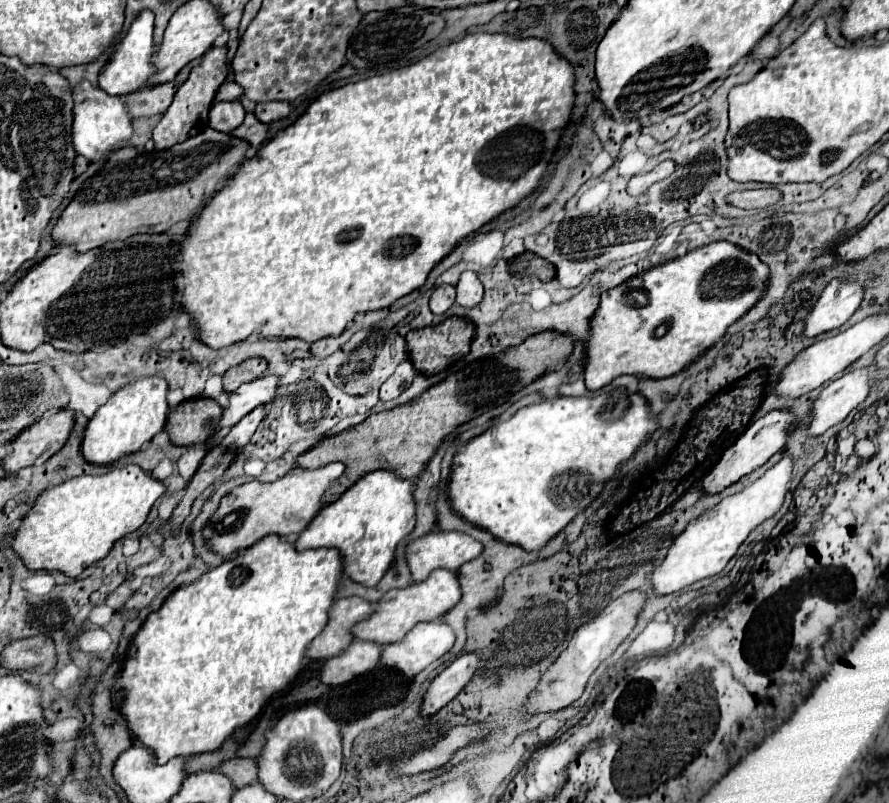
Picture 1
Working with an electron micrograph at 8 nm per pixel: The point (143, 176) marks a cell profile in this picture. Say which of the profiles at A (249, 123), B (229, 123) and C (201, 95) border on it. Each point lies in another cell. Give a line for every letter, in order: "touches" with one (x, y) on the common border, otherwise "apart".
A: touches (243, 140)
B: touches (219, 130)
C: touches (181, 142)

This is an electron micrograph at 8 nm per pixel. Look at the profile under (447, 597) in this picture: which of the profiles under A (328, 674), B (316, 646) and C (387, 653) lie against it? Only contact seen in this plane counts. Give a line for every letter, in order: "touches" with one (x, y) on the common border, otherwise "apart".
A: touches (368, 640)
B: touches (359, 621)
C: touches (409, 631)

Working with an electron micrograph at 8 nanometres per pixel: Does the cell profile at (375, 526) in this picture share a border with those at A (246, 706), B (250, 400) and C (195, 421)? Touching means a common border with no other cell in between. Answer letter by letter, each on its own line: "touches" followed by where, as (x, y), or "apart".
A: touches (320, 548)
B: apart
C: apart

